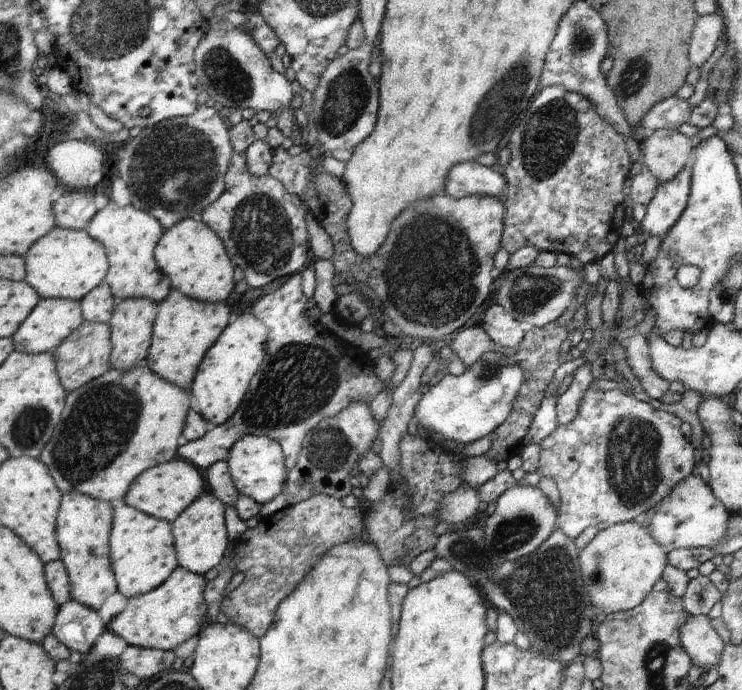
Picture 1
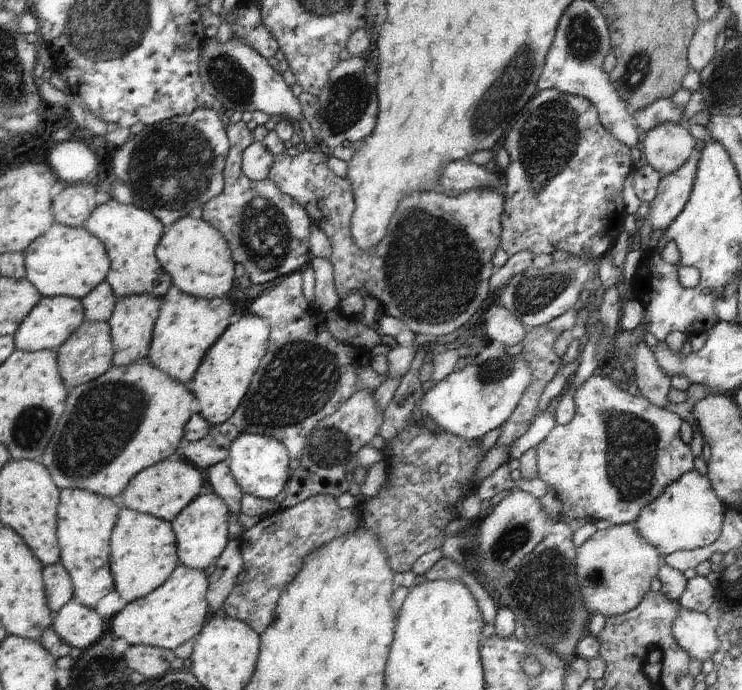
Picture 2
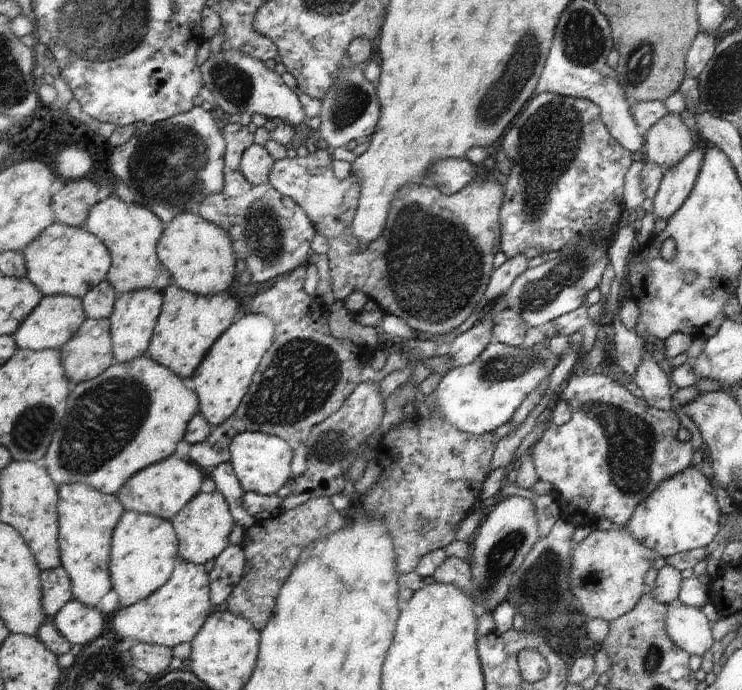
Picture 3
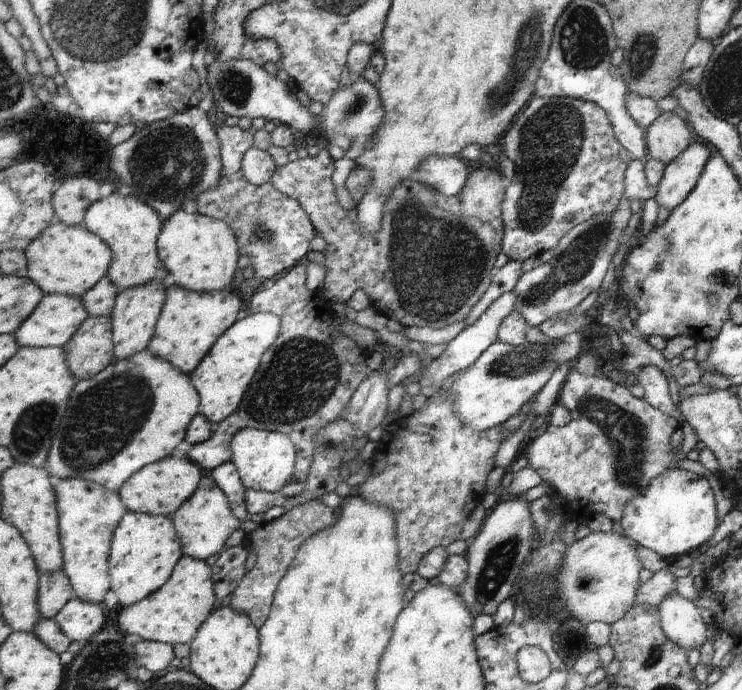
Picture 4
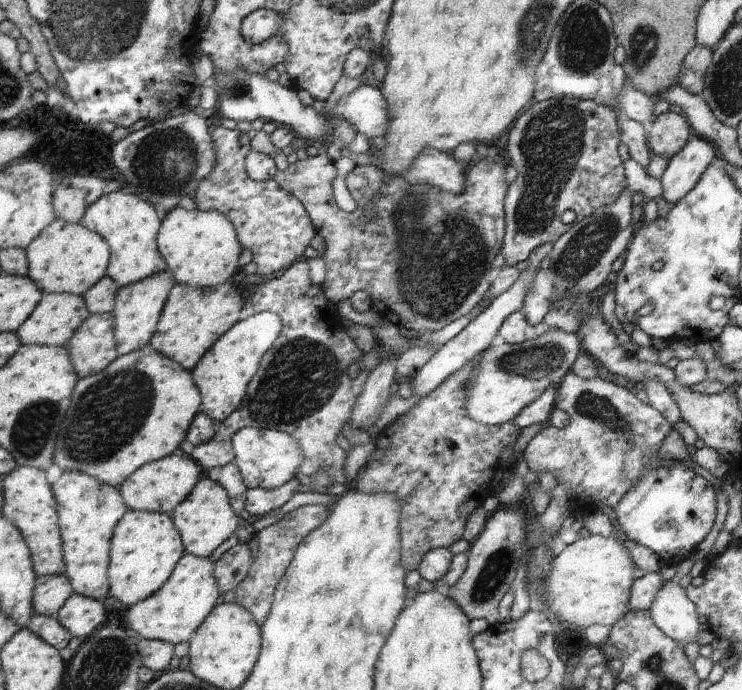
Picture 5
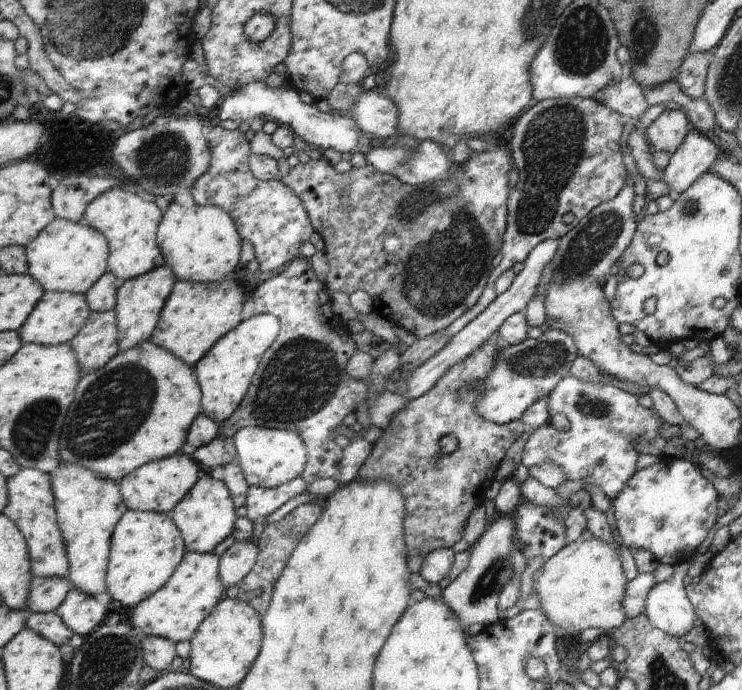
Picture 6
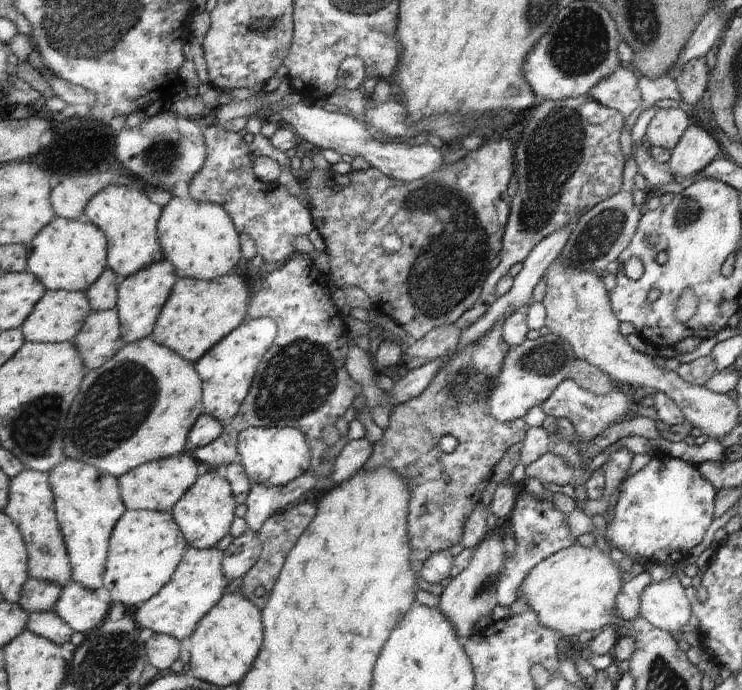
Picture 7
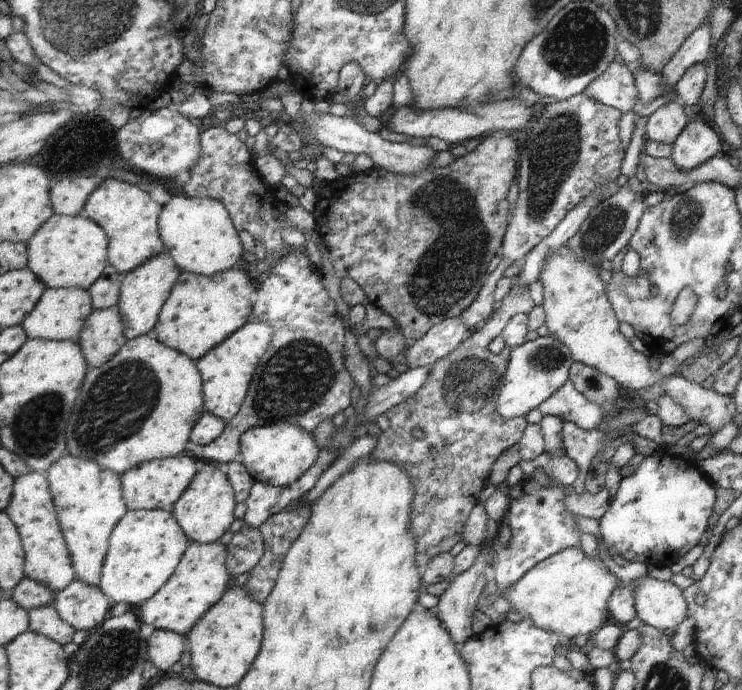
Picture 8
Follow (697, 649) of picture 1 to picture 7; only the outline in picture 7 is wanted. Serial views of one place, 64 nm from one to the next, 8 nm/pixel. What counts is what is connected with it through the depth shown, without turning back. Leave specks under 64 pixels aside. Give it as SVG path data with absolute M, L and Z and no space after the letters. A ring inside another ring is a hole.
M672 575L666 580L651 581L640 592L638 614L655 628L670 633L680 632L691 616L691 609L689 601L685 596L684 588L679 585L679 582Z

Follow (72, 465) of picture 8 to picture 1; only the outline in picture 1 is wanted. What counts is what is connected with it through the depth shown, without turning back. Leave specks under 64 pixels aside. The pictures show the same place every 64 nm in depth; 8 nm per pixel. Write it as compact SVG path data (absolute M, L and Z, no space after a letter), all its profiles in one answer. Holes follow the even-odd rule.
M77 491L64 493L58 512L58 541L72 580L72 598L95 610L99 610L103 602L118 591L110 556L114 514L115 509L109 501Z

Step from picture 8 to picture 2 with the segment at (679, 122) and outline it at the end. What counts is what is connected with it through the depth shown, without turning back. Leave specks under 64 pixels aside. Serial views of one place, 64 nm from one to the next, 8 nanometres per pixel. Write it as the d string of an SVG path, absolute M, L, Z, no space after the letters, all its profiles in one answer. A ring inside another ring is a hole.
M662 122L641 134L637 160L650 164L661 177L679 168L699 145L678 122Z

